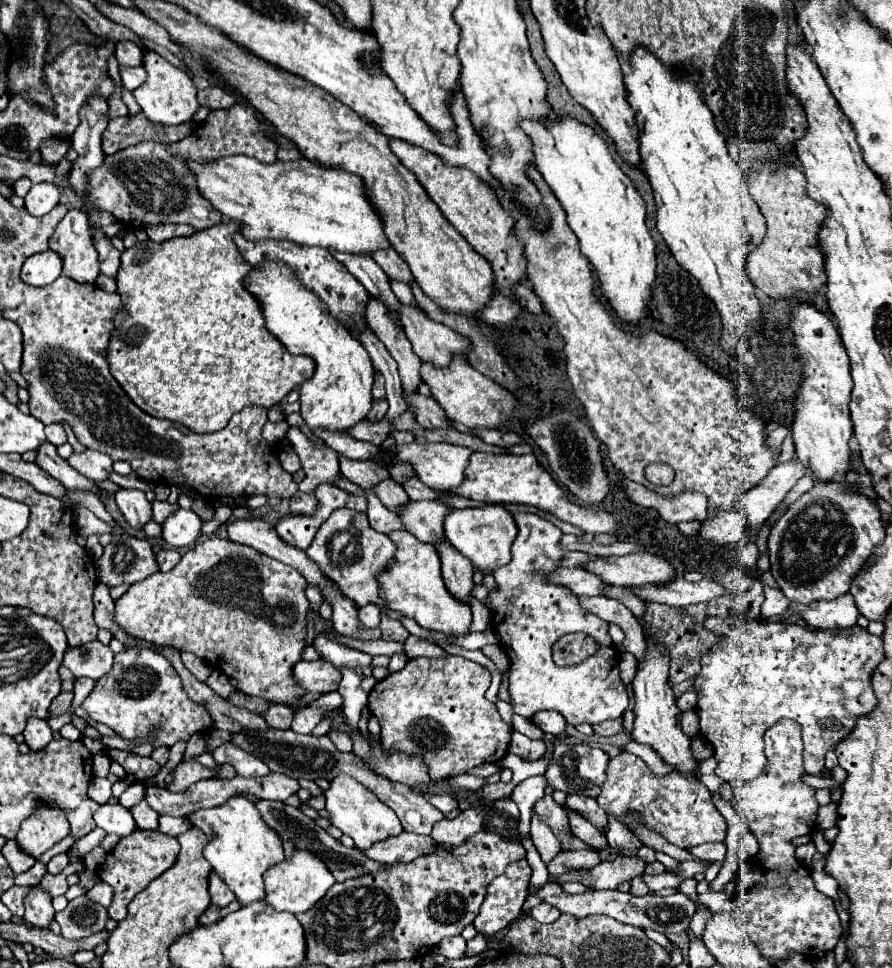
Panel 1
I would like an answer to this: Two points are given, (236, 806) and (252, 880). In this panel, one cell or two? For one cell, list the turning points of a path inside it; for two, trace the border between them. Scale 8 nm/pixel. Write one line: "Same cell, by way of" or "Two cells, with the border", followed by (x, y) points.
Same cell, by way of (235, 820)

